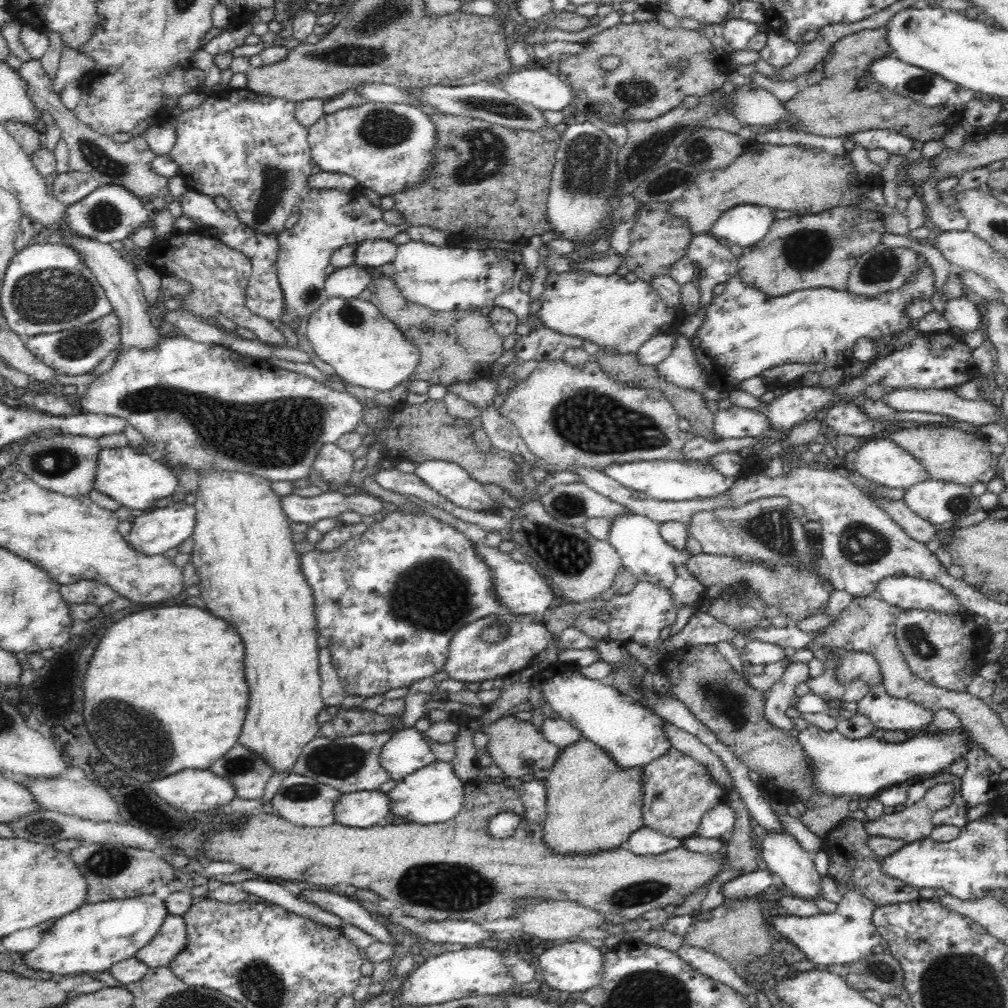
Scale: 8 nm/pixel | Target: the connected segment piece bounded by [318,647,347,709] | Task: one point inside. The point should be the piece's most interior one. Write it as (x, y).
(332, 692)

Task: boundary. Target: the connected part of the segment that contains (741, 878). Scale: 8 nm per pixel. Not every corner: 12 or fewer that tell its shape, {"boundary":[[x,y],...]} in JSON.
{"boundary":[[769,870],[738,875],[722,884],[725,900],[755,898],[774,889]]}

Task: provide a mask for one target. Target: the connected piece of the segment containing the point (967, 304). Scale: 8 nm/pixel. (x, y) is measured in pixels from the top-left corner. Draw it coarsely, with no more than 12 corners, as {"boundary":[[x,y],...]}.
{"boundary":[[971,297],[947,300],[941,313],[954,328],[972,332],[982,317]]}

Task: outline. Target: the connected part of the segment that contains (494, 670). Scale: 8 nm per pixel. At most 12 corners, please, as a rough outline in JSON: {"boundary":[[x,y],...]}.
{"boundary":[[491,614],[454,634],[450,686],[525,669],[552,640],[535,614]]}

